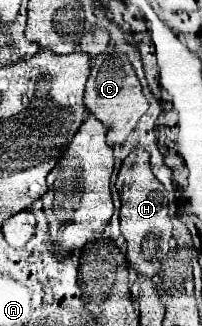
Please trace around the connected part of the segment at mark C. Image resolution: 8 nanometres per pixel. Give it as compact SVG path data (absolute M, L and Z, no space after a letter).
M109 52L99 54L91 60L91 76L85 86L85 108L91 116L95 116L101 124L107 126L107 140L111 146L121 146L125 138L133 132L139 118L149 108L147 98L141 92L141 84L127 60L125 54Z

